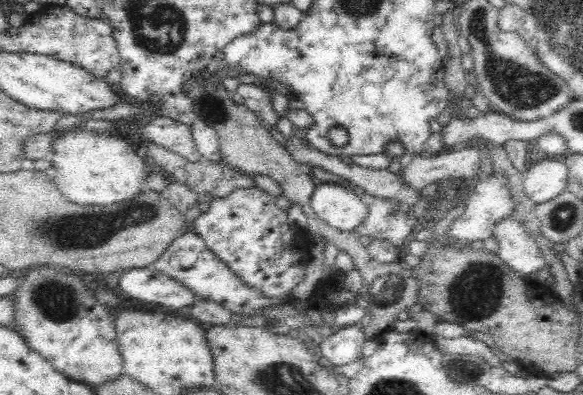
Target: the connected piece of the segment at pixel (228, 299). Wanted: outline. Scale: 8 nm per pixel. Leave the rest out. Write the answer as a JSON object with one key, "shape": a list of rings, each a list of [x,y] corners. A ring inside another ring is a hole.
{"shape":[[[187,232],[184,233],[178,239],[172,241],[168,246],[168,249],[164,251],[162,257],[153,263],[156,271],[165,273],[168,277],[174,279],[178,283],[181,283],[184,287],[187,287],[192,293],[198,294],[200,297],[211,299],[219,304],[222,304],[229,312],[240,313],[243,316],[250,316],[255,313],[259,313],[259,307],[269,306],[272,304],[284,304],[288,303],[289,299],[266,299],[261,293],[258,293],[255,289],[246,285],[243,281],[240,281],[227,265],[224,265],[204,244],[204,241],[196,234]],[[178,251],[194,251],[196,253],[196,262],[192,267],[188,269],[174,268],[170,264],[172,261],[172,255],[178,253]]]}

